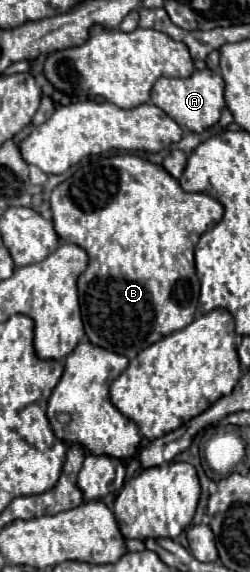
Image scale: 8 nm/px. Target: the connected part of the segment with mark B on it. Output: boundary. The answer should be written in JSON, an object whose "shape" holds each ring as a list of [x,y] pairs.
{"shape":[[[108,153],[88,157],[60,183],[50,197],[54,229],[66,241],[88,253],[88,267],[78,277],[78,295],[86,337],[92,345],[134,359],[158,339],[192,323],[200,281],[194,269],[194,247],[202,233],[222,219],[222,205],[206,193],[186,193],[162,167],[132,153]]]}

